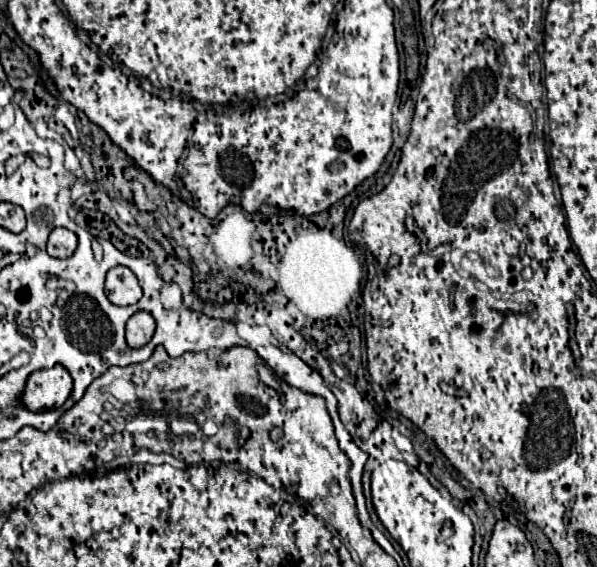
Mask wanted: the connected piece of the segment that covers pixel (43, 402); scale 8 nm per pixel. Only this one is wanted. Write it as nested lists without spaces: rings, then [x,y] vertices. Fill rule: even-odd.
[[[62,365],[30,373],[20,405],[28,411],[44,411],[60,407],[72,391],[72,377]]]

